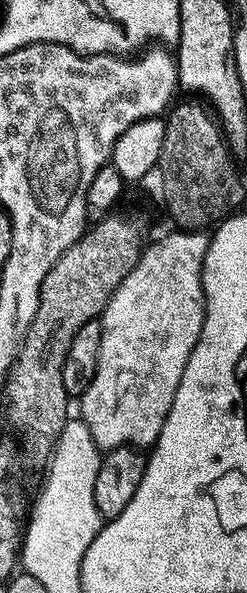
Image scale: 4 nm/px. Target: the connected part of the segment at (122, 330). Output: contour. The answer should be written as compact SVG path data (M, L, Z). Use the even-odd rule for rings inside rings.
M176 230L173 233L173 236L164 236L157 244L149 243L145 247L138 266L125 278L120 289L113 294L112 300L108 303L108 308L100 320L102 326L102 350L98 354L98 370L94 374L94 382L90 386L90 390L86 390L86 394L79 401L80 412L78 412L78 416L90 430L96 447L104 454L119 448L151 450L156 447L158 438L166 426L166 418L174 406L178 386L182 386L182 374L186 374L186 366L198 346L198 338L202 338L202 326L204 325L204 263L206 262L210 236L207 231L186 232Z

